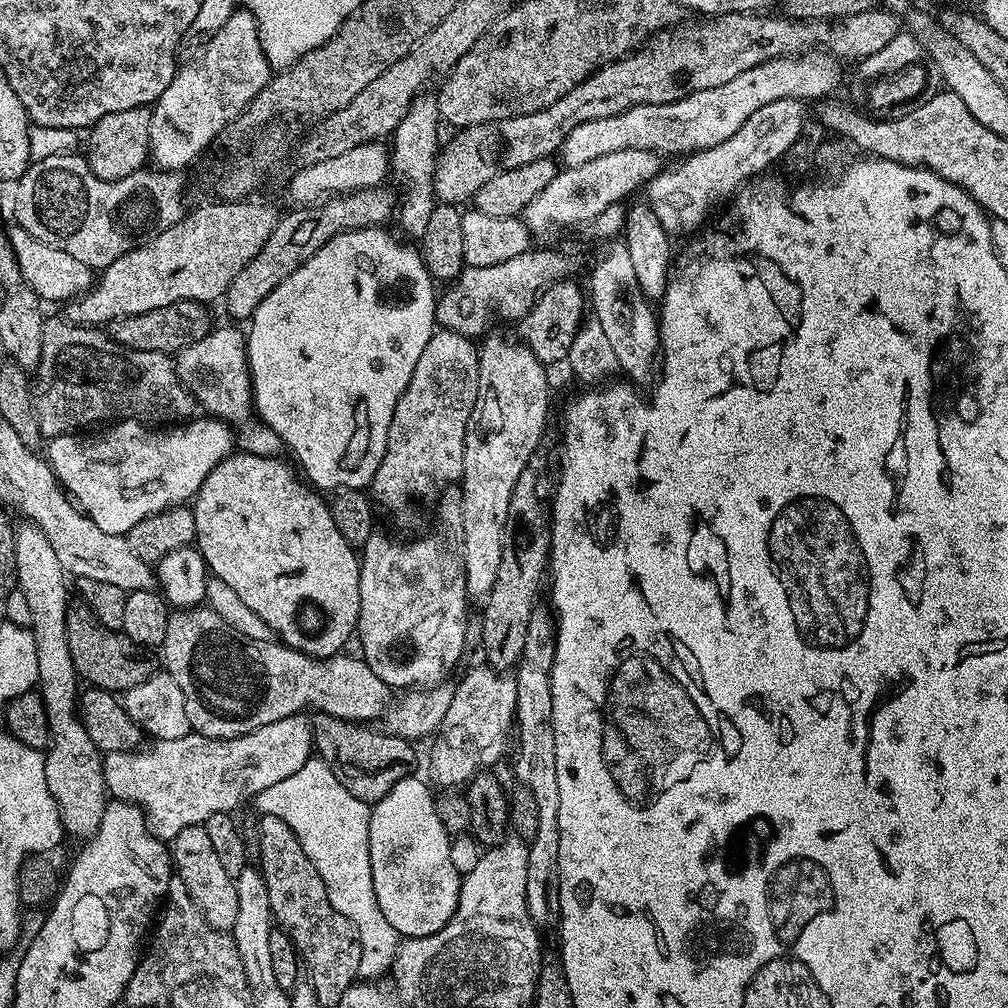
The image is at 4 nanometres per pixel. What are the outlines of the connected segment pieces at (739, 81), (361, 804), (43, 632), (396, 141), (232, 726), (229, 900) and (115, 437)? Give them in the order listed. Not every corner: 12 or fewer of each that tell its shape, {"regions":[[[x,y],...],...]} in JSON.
{"regions":[[[820,50],[779,56],[669,104],[582,122],[567,167],[623,148],[688,154],[754,110],[811,102],[839,82]],[[319,758],[255,797],[296,832],[330,906],[358,930],[360,976],[402,938],[374,896],[369,801]],[[37,524],[16,528],[18,596],[38,650],[46,784],[69,837],[110,803],[78,715],[66,573]],[[438,99],[411,101],[390,136],[398,216],[418,238],[430,222]],[[209,606],[168,617],[163,671],[191,731],[245,736],[316,708],[372,722],[359,655],[245,639]],[[204,826],[170,842],[173,869],[211,928],[228,932],[238,914]],[[223,420],[53,436],[106,534],[184,506],[233,451]]]}

